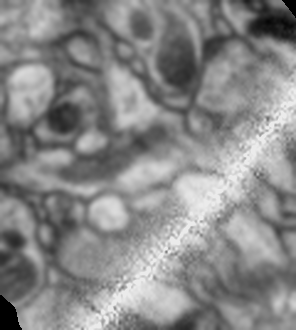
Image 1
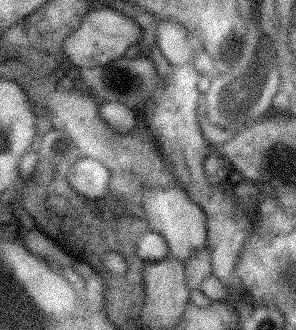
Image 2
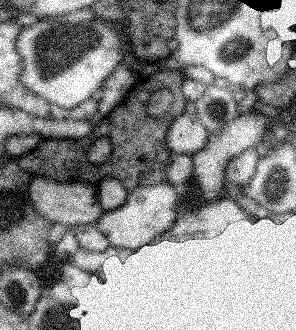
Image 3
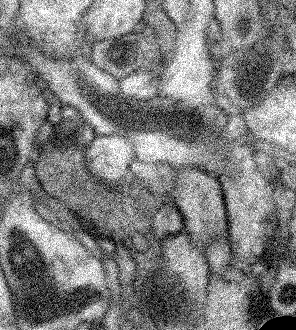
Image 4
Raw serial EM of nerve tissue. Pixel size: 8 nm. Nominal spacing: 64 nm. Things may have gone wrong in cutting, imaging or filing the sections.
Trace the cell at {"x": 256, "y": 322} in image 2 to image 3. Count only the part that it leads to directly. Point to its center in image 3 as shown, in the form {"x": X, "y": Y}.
{"x": 18, "y": 289}

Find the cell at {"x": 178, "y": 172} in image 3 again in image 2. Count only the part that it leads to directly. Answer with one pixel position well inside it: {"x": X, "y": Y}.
{"x": 134, "y": 190}

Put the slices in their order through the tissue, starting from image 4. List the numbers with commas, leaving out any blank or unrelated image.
4, 1, 2, 3

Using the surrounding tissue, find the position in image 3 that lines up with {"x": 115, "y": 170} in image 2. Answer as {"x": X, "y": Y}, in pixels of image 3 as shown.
{"x": 191, "y": 161}

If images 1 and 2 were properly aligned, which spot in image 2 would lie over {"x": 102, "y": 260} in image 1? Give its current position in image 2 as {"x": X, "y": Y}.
{"x": 56, "y": 212}

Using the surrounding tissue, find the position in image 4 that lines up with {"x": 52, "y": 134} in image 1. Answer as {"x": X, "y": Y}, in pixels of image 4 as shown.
{"x": 108, "y": 60}

